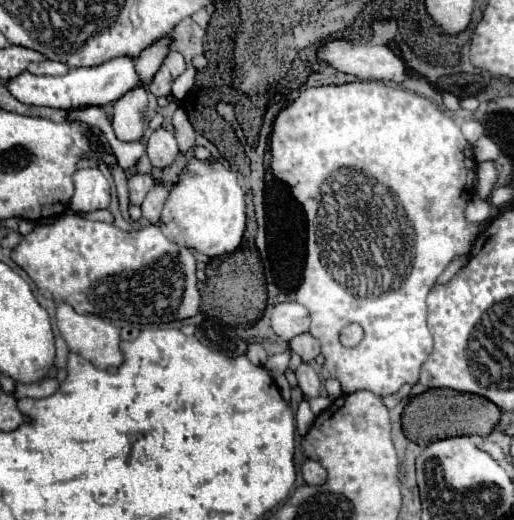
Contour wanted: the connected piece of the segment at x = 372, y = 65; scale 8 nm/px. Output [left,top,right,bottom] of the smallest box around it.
[319,40,409,84]

